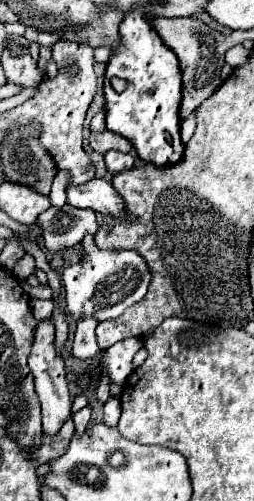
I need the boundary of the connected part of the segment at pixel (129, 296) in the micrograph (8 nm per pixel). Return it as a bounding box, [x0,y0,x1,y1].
[63,235,151,321]

